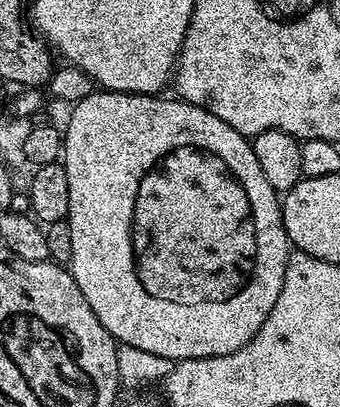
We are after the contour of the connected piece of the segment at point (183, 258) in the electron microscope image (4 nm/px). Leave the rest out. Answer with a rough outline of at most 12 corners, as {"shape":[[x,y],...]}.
{"shape":[[71,108],[70,270],[117,344],[242,349],[290,254],[214,113]]}

